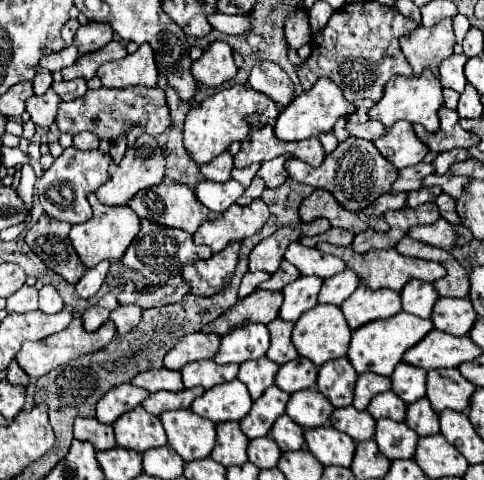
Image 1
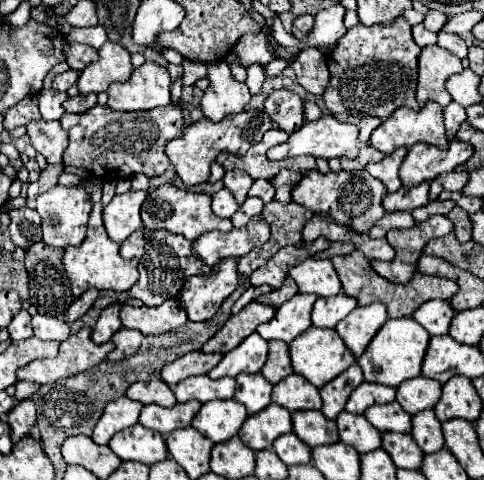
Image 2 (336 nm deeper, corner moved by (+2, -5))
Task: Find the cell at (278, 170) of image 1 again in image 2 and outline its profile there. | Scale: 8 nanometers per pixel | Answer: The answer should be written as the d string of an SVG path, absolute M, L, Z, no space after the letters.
M282 170L276 178L272 178L270 182L272 182L272 186L276 188L274 200L278 200L278 202L282 202L282 204L290 202L290 200L292 200L292 198L290 198L290 190L292 190L292 186L294 186L300 178L302 178L302 174L300 174L300 172L294 172L294 170Z

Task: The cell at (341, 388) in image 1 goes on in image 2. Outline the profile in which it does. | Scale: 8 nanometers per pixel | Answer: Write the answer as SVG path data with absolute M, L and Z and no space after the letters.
M352 364L348 370L344 370L342 374L338 374L334 380L330 380L328 384L324 384L320 388L320 396L322 396L322 414L328 420L334 420L346 406L352 390L362 384L362 370L358 364Z

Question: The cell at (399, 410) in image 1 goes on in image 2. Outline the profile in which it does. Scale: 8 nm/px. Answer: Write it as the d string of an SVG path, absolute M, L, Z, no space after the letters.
M396 402L374 404L364 412L364 416L380 432L410 432L412 418Z

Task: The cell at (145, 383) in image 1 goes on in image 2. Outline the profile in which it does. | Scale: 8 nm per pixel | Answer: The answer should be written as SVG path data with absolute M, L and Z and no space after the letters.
M162 380L136 382L128 388L126 396L132 398L132 400L138 400L142 404L160 404L160 406L166 406L166 408L176 404L176 396L174 396L172 388Z

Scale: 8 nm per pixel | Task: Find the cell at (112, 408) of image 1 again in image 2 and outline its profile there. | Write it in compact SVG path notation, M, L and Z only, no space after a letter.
M120 396L120 398L108 402L102 418L98 420L98 424L94 428L92 440L96 444L108 444L116 432L120 432L128 426L134 426L138 422L140 410L142 410L142 404L136 400L130 400L128 396Z

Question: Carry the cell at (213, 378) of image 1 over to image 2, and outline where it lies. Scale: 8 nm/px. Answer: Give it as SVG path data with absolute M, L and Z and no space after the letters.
M190 376L174 386L174 396L178 402L200 400L202 404L216 398L232 398L236 390L234 378L220 378L212 380L208 376Z

